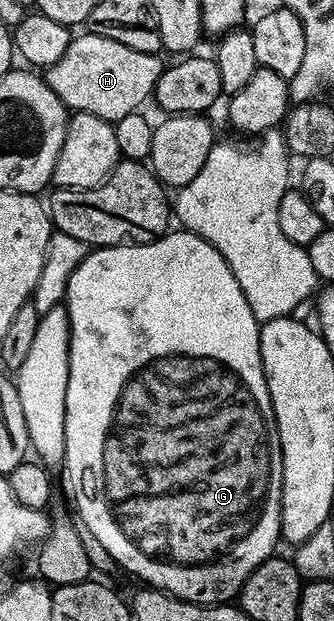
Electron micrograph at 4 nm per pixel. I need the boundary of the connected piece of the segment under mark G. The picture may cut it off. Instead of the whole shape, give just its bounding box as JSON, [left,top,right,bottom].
[64,229,282,605]

